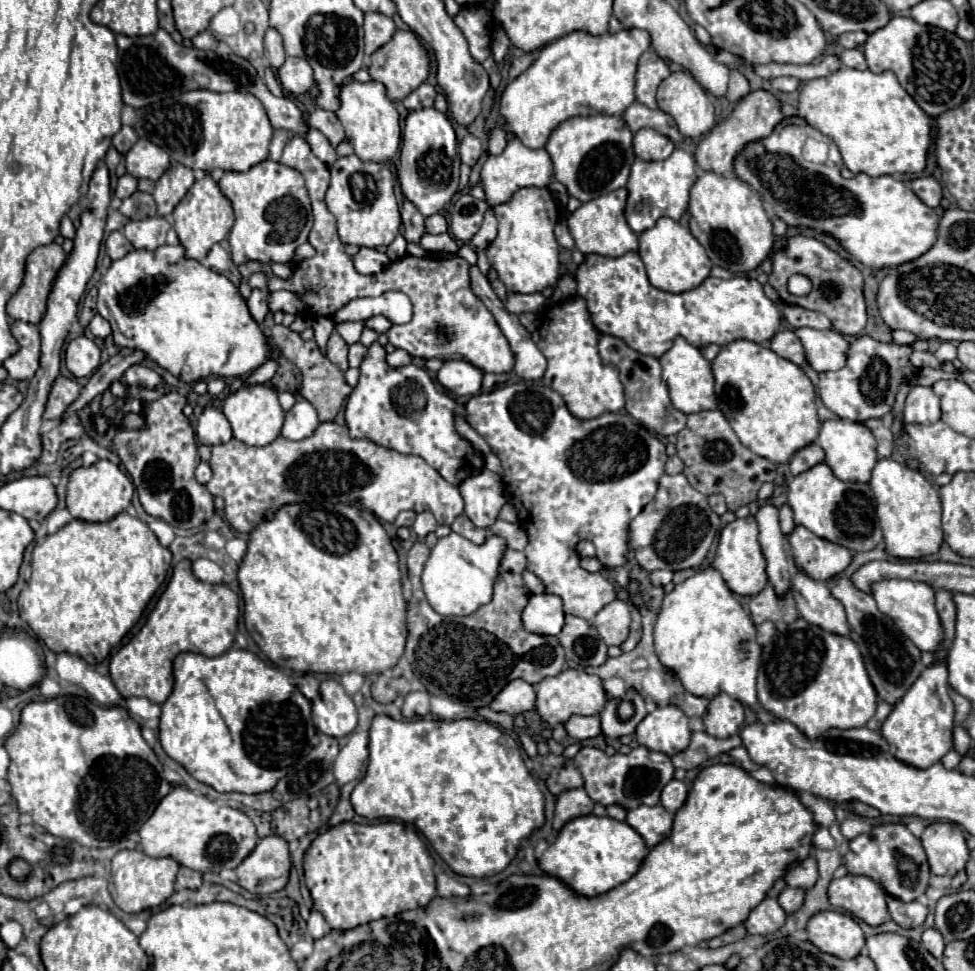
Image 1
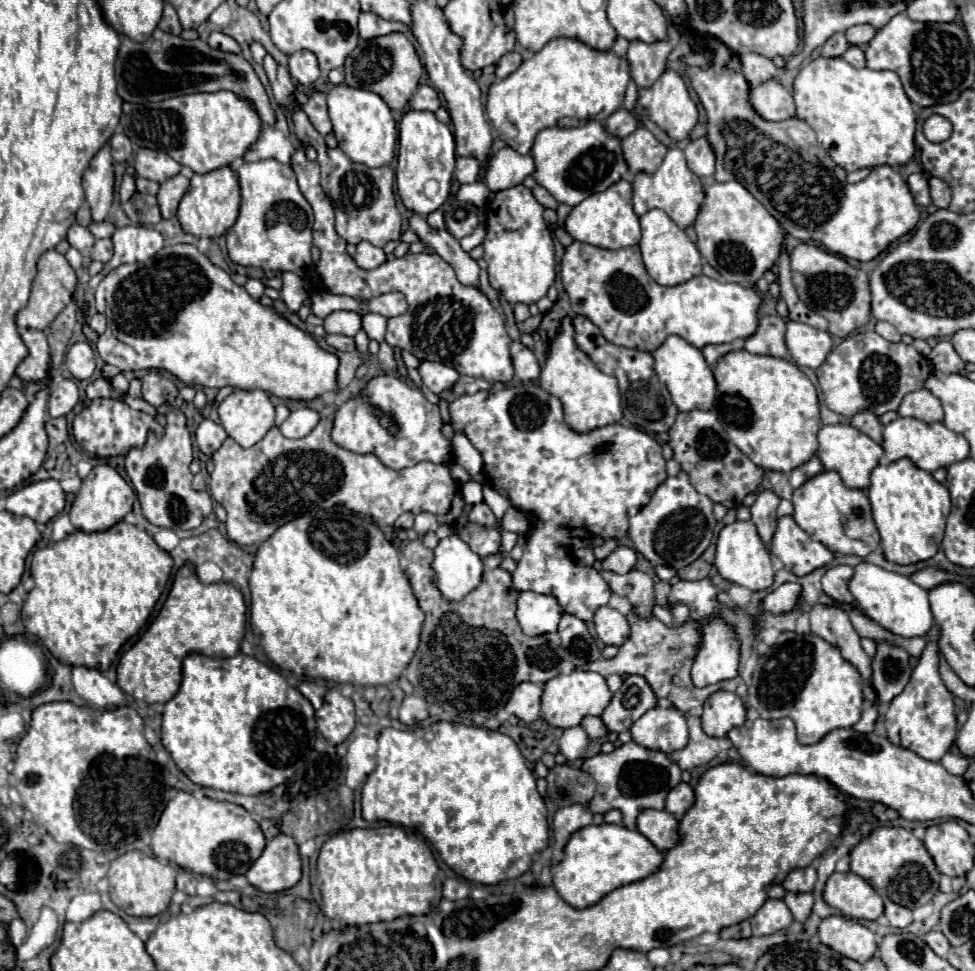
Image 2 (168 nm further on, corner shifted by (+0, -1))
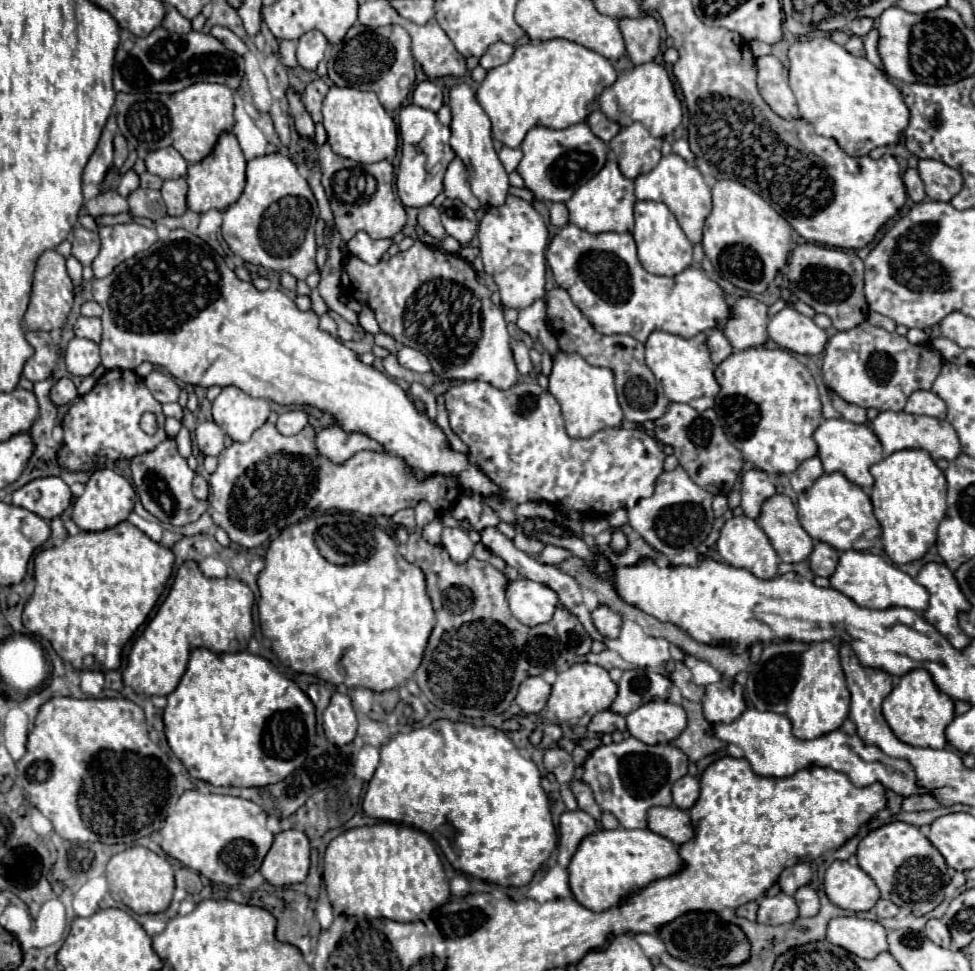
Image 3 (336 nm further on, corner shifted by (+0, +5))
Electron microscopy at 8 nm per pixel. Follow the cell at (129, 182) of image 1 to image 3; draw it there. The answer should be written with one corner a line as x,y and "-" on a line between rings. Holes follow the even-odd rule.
128,170
122,178
120,178
120,186
118,186
118,194
120,196
128,196
130,192
134,192
140,186
138,182
138,174
134,170

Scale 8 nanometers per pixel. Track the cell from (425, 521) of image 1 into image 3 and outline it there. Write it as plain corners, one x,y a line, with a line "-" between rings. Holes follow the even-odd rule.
420,502
420,504
414,508
414,512
416,512
416,528
418,528
418,530
420,530
422,526
426,526
428,522
436,520
436,512
432,510
432,506
430,506
428,502

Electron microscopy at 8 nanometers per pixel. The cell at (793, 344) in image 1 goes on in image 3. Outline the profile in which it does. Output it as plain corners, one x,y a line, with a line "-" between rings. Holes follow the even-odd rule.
738,298
732,306
732,318
726,322
726,338
738,350
762,346
768,342
768,306
756,298

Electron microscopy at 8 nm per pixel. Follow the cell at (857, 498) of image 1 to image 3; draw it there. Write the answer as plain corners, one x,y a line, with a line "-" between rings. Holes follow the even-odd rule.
842,472
822,474
822,478
814,482
814,486
810,486
798,496
798,518
802,528
814,540
826,542
838,552
868,550
874,544
874,540
866,536
866,532
870,528
880,528
872,512
870,496
858,484
852,484

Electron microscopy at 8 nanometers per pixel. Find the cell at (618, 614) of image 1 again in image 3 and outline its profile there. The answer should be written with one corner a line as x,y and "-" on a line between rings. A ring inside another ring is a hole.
598,606
592,612
592,622
604,638
618,638
620,626
622,626
622,616
618,612
610,610
608,606

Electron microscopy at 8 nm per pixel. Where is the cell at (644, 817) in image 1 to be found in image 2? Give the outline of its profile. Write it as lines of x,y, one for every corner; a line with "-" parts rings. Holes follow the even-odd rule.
646,810
638,816
638,830
662,852
674,848
680,840
678,818
666,810

